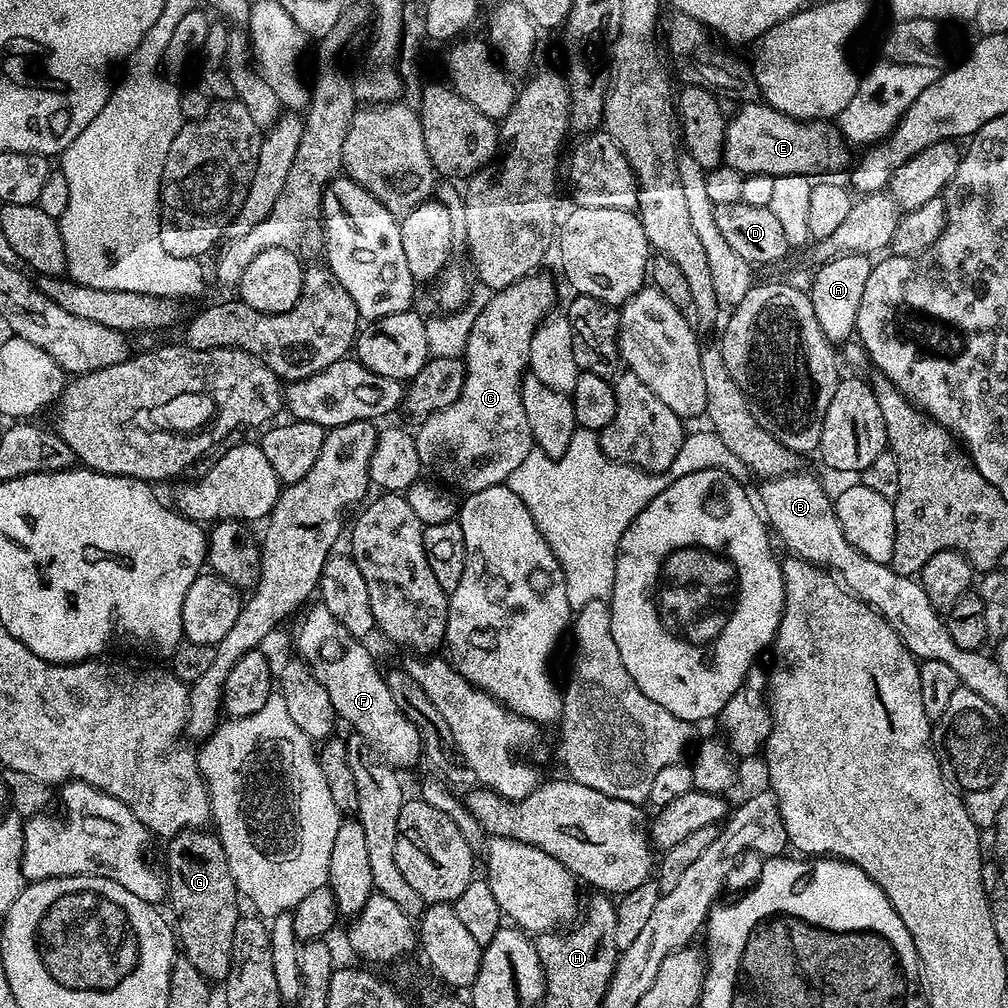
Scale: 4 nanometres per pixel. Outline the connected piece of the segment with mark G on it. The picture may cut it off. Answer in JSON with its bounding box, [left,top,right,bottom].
[166,828,242,982]

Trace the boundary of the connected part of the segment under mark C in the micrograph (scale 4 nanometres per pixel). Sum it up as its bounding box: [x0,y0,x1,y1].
[414,274,556,494]

